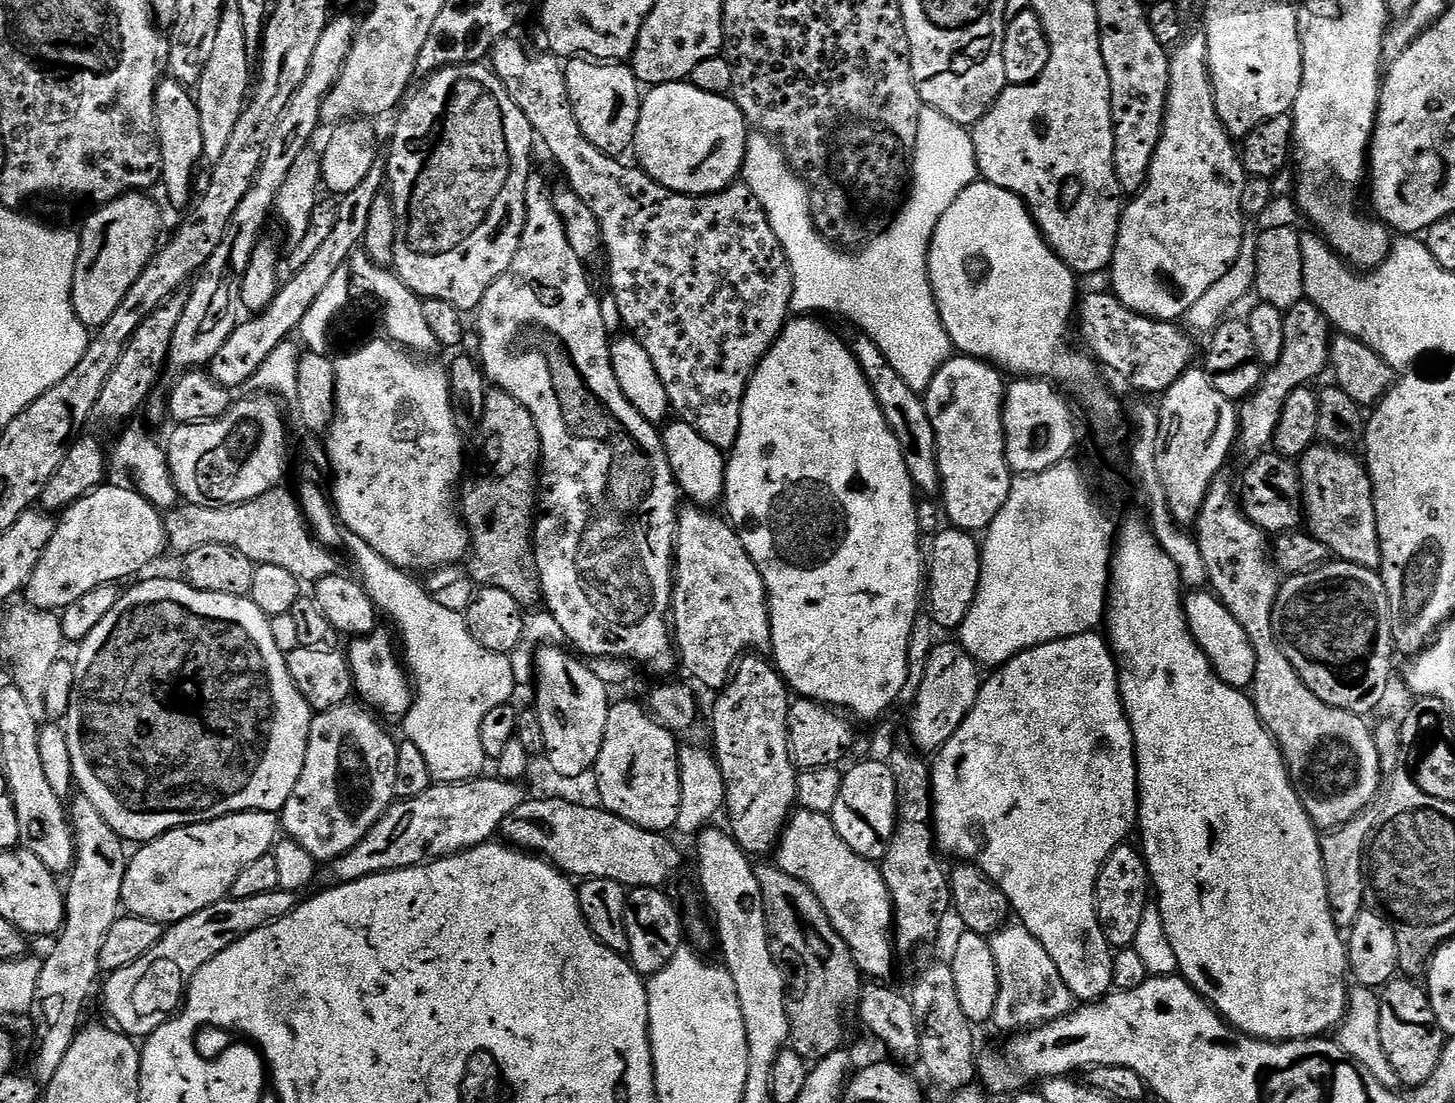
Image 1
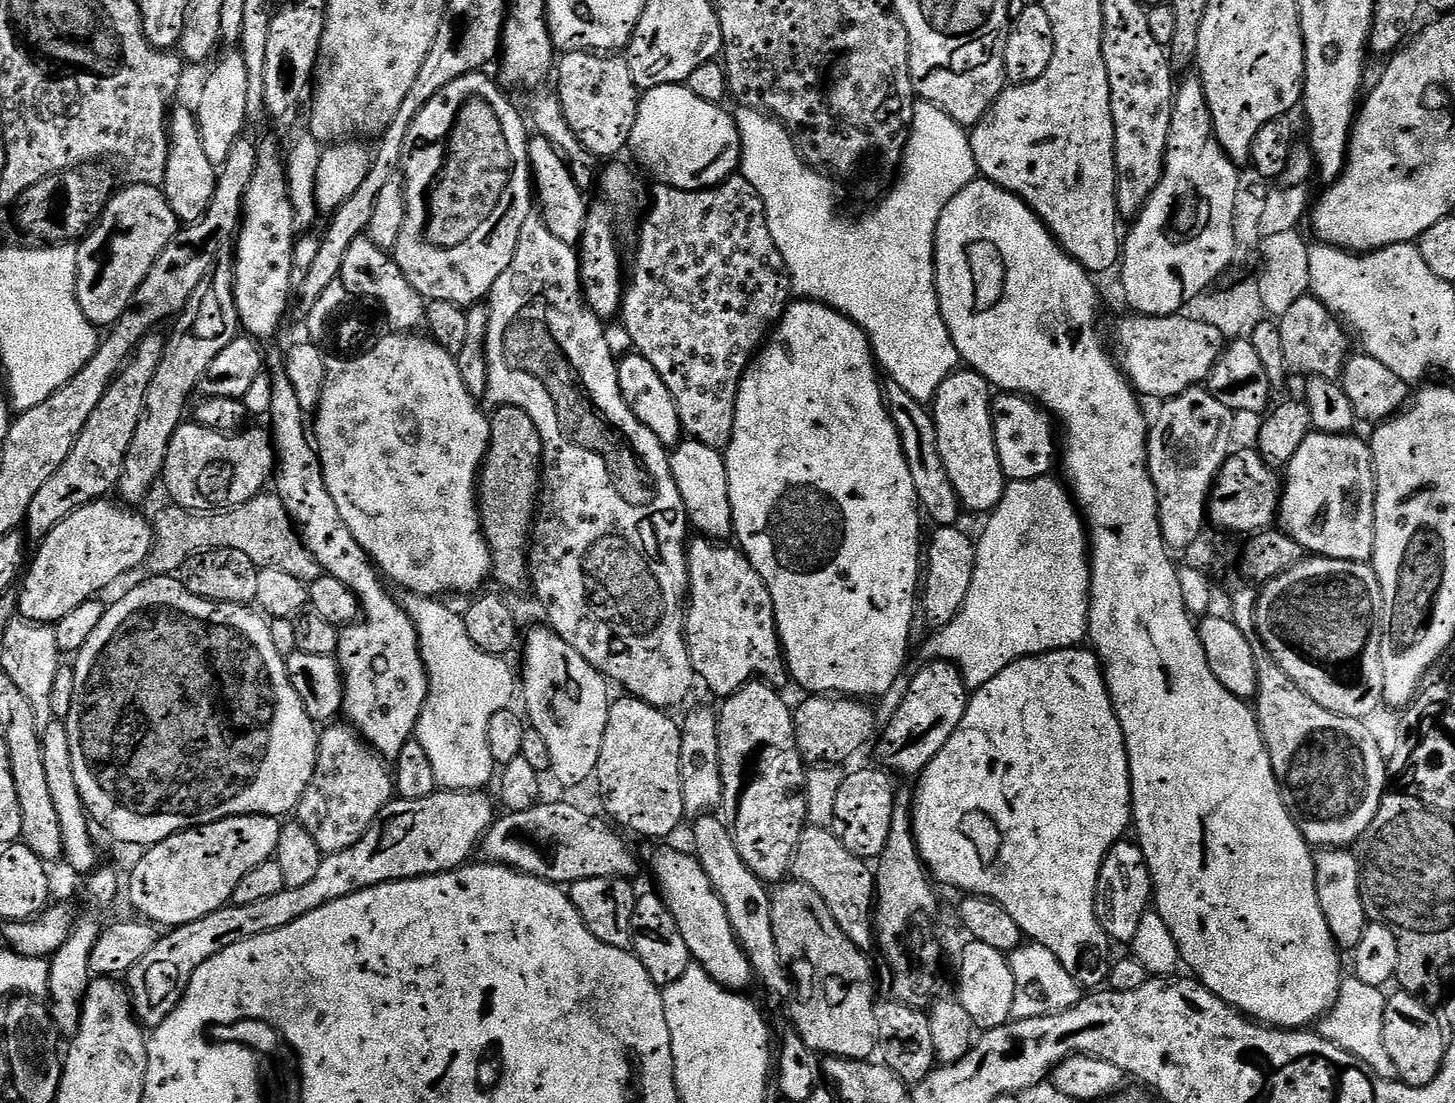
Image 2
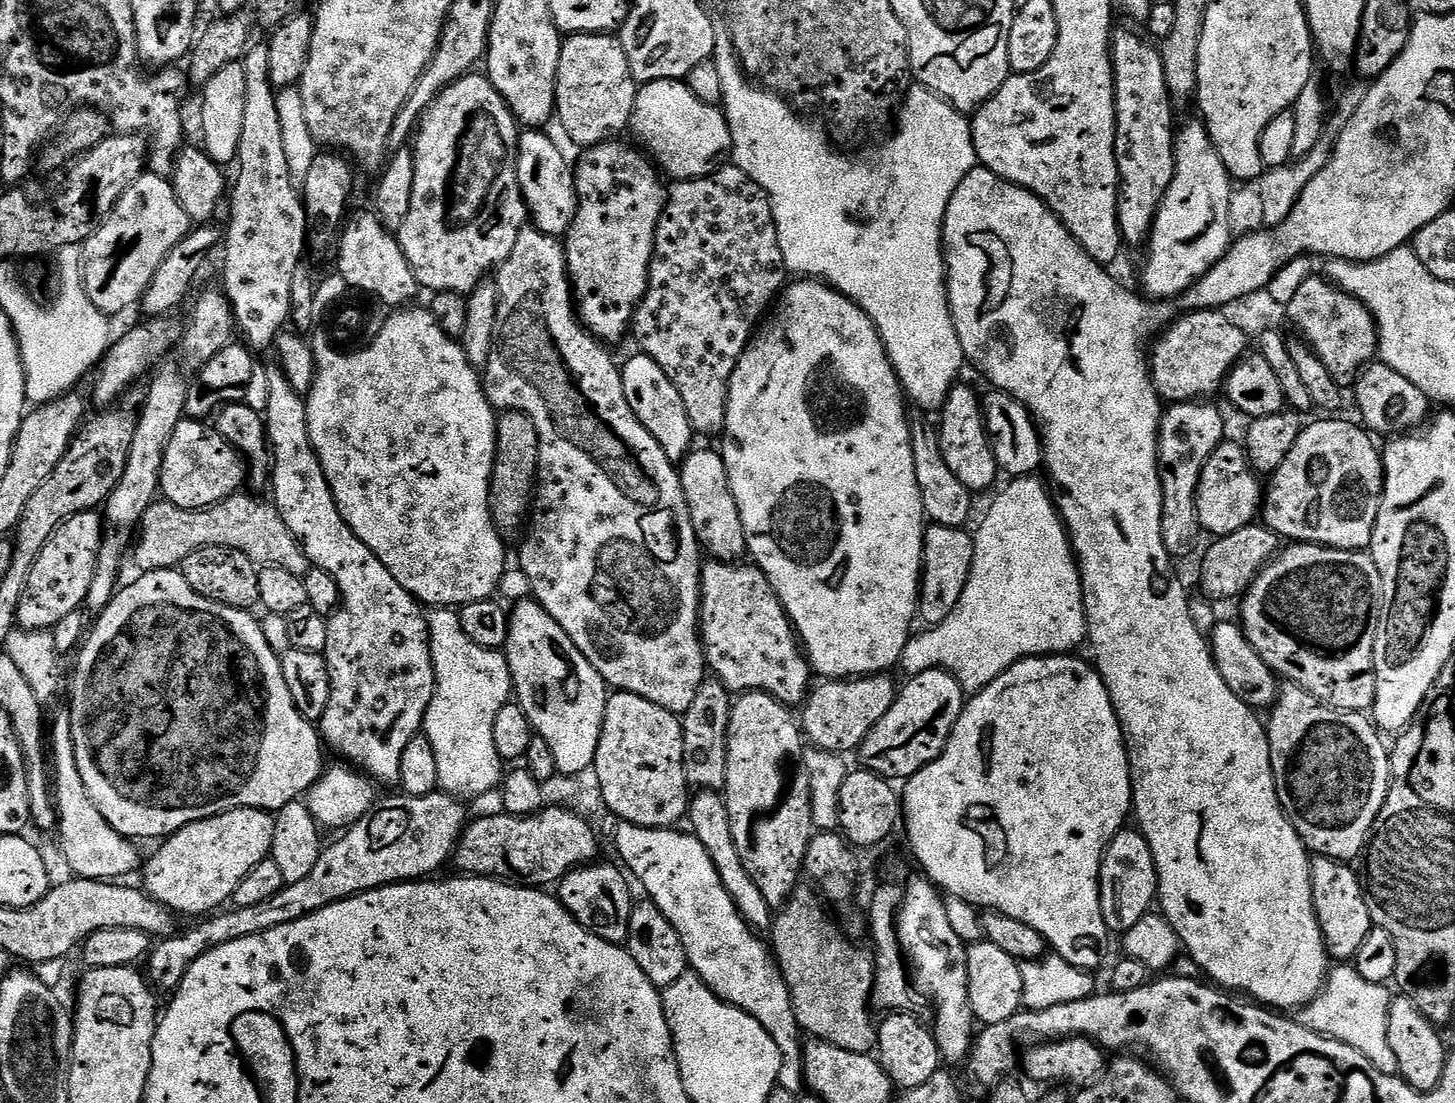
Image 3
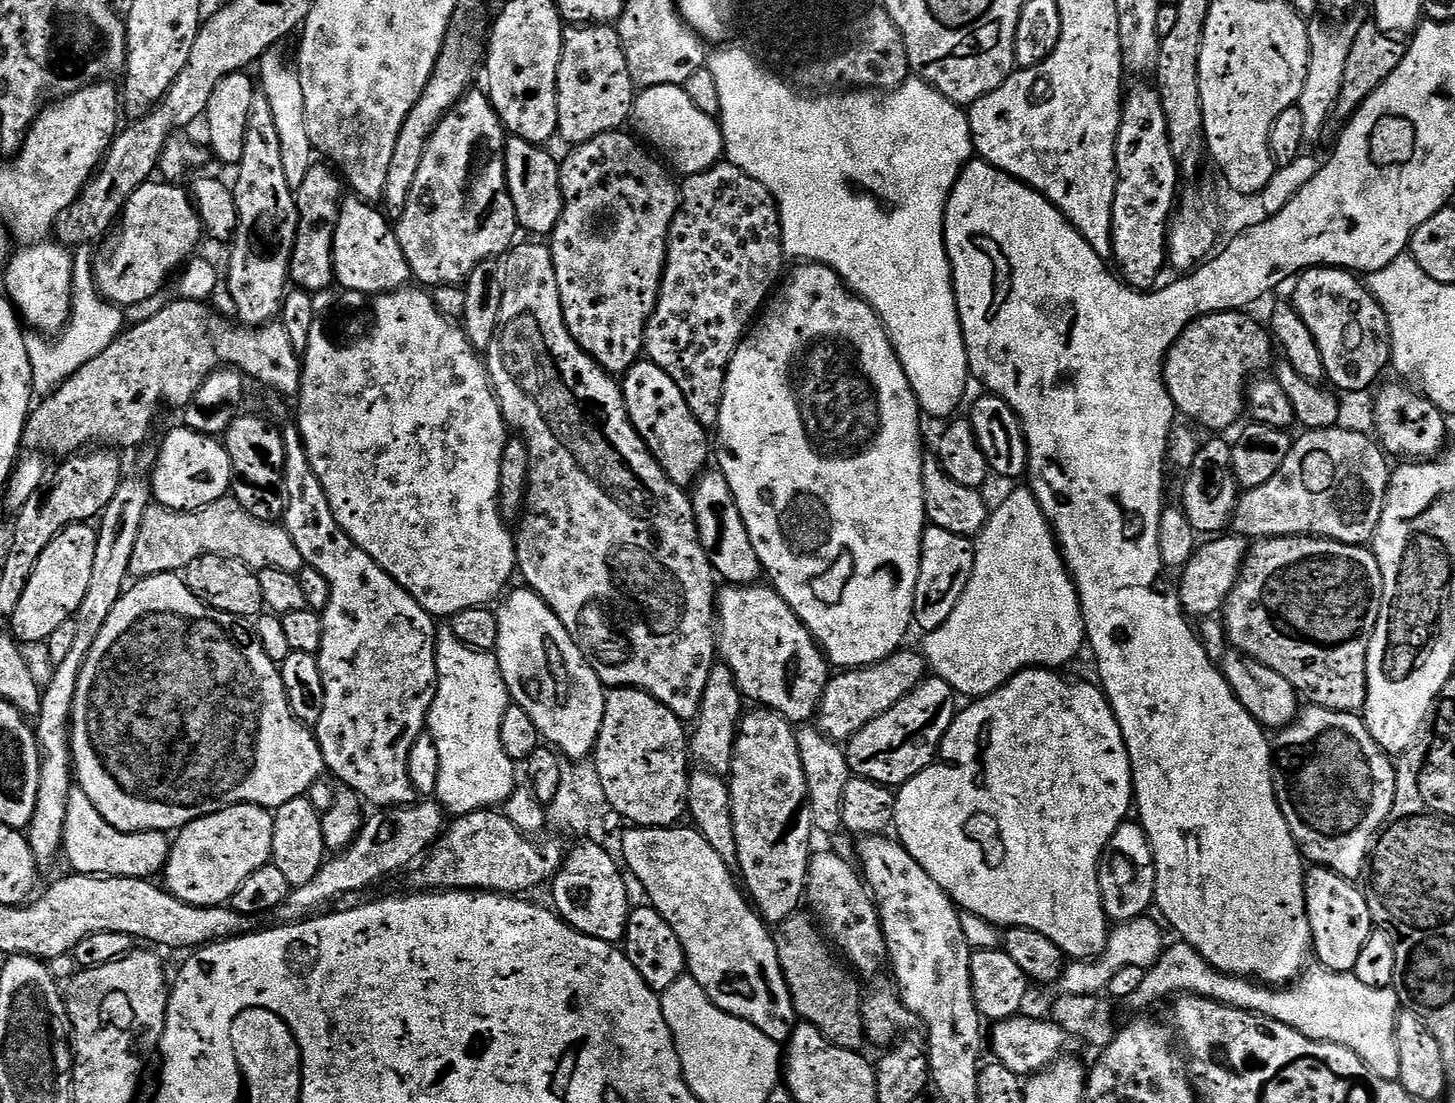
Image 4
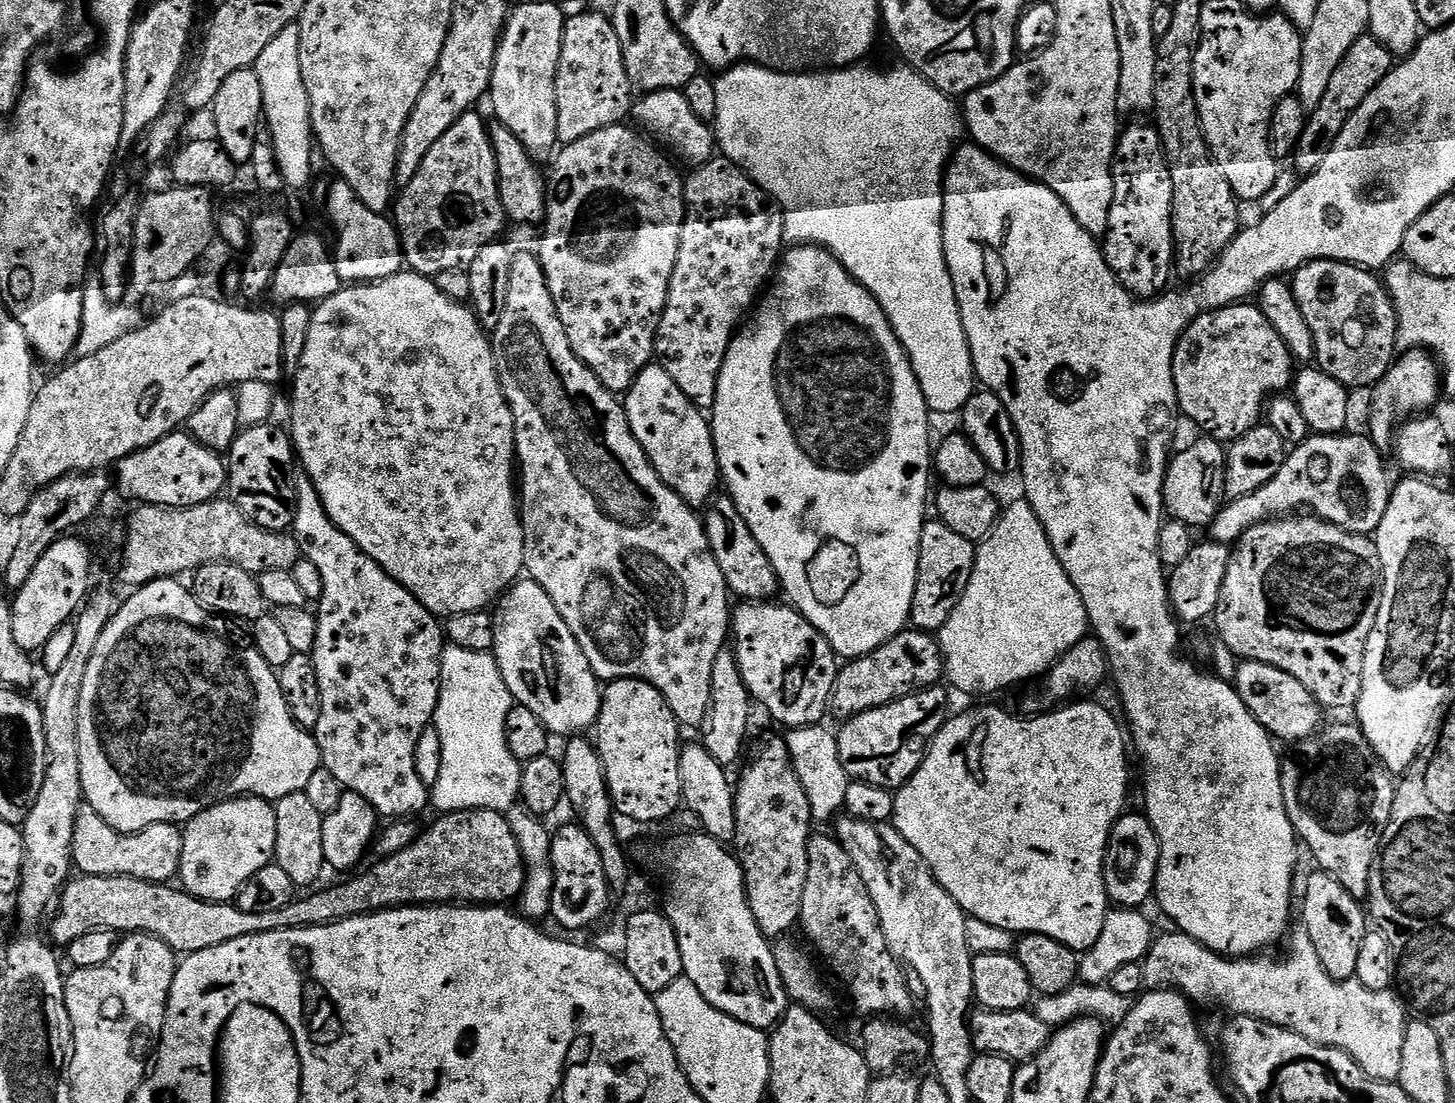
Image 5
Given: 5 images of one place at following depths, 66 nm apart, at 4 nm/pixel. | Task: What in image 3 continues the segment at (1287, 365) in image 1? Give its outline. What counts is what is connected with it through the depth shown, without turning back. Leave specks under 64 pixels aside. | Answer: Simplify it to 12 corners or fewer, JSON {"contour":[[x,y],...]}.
{"contour":[[1313,274],[1287,323],[1351,389],[1377,359],[1376,320]]}

